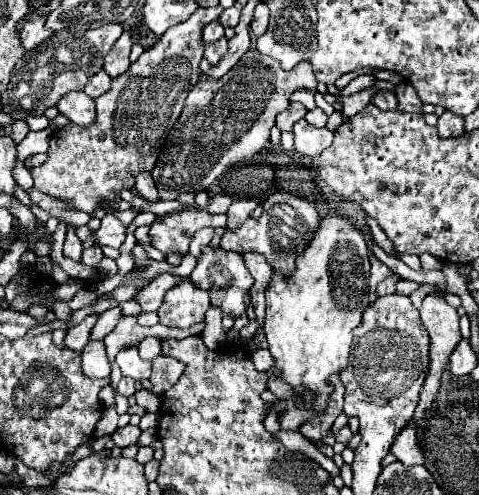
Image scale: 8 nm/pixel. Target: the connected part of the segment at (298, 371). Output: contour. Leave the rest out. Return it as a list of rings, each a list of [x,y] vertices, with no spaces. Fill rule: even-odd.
[[[332,214],[322,218],[320,228],[310,242],[310,246],[296,258],[296,274],[292,278],[284,278],[280,272],[274,272],[270,286],[266,290],[266,320],[264,320],[264,334],[268,340],[268,350],[274,358],[274,366],[282,372],[282,380],[292,386],[294,396],[288,400],[292,408],[284,410],[278,416],[280,430],[300,430],[304,422],[324,414],[328,398],[334,390],[330,384],[332,374],[340,374],[348,366],[348,354],[354,338],[354,328],[362,322],[362,312],[370,304],[370,260],[368,260],[368,246],[362,234],[340,216]],[[306,394],[312,394],[312,408],[306,404]]]

